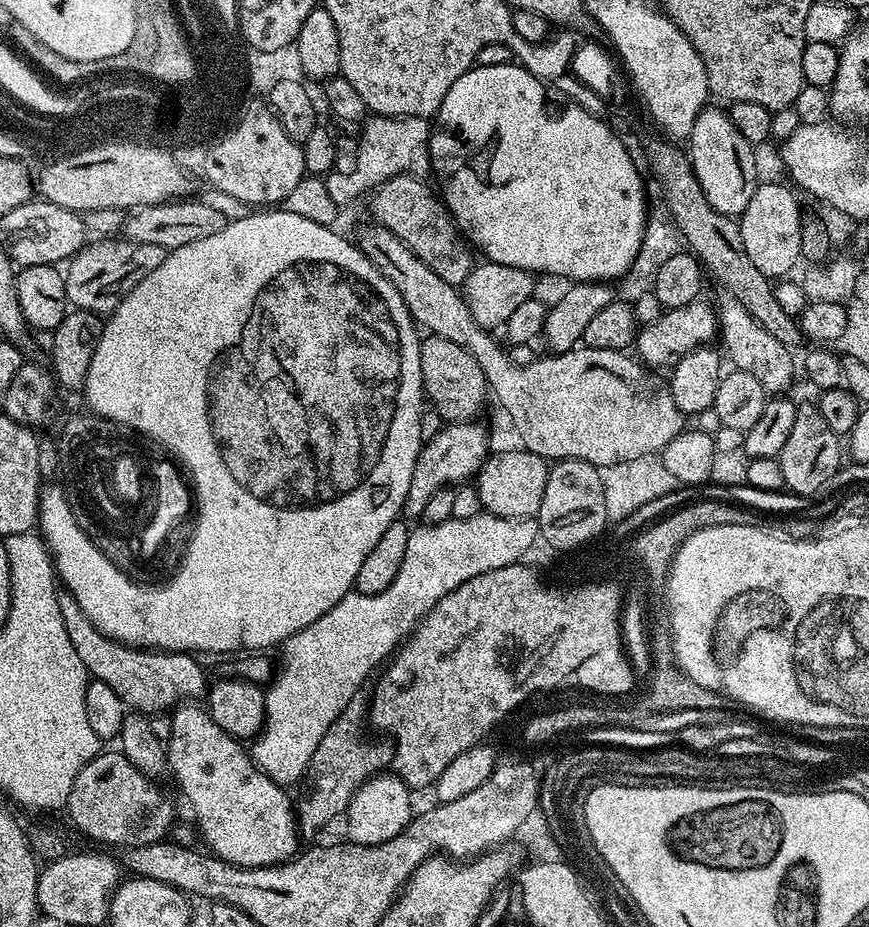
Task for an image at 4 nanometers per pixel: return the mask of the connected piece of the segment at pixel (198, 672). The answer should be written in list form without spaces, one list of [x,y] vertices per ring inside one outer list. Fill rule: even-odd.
[[[67,590],[58,594],[58,606],[62,609],[62,622],[66,622],[66,634],[74,650],[78,650],[78,658],[82,658],[82,666],[86,666],[89,677],[106,682],[129,709],[143,714],[164,714],[175,709],[181,701],[196,702],[207,693],[210,680],[204,677],[204,668],[195,655],[133,648],[130,644],[111,640],[86,618],[82,606],[78,606]]]

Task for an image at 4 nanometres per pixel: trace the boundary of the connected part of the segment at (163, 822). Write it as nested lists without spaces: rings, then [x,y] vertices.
[[[120,750],[101,751],[99,756],[82,766],[78,778],[74,778],[74,786],[70,786],[70,798],[66,805],[66,813],[76,823],[76,828],[84,836],[97,840],[100,844],[117,844],[120,850],[134,846],[158,844],[172,828],[172,800],[159,788],[157,781],[144,776],[137,766],[132,765]]]

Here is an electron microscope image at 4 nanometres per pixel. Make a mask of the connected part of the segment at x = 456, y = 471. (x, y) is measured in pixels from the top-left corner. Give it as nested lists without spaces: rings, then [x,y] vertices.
[[[480,422],[449,423],[441,427],[439,434],[421,447],[420,457],[414,466],[414,478],[410,478],[404,512],[417,518],[423,517],[426,502],[430,502],[430,498],[439,488],[457,486],[463,480],[471,481],[489,455],[488,432]]]

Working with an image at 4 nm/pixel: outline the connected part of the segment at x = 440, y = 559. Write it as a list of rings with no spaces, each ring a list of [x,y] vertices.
[[[481,511],[479,515],[468,516],[465,520],[443,520],[441,524],[424,522],[421,528],[413,527],[410,542],[406,542],[406,558],[402,558],[398,578],[394,578],[386,590],[378,594],[362,594],[355,590],[347,592],[330,610],[326,610],[326,614],[322,614],[322,618],[284,641],[284,661],[281,664],[279,661],[278,671],[264,693],[264,729],[250,744],[252,760],[275,784],[289,786],[303,776],[305,779],[310,758],[314,758],[314,750],[318,750],[318,742],[322,742],[326,730],[334,726],[348,703],[358,695],[368,675],[372,671],[375,673],[400,648],[405,637],[427,616],[436,601],[462,586],[462,582],[478,574],[486,574],[486,570],[521,563],[527,557],[524,555],[535,546],[536,540],[538,544],[535,519],[506,518],[486,511]]]

